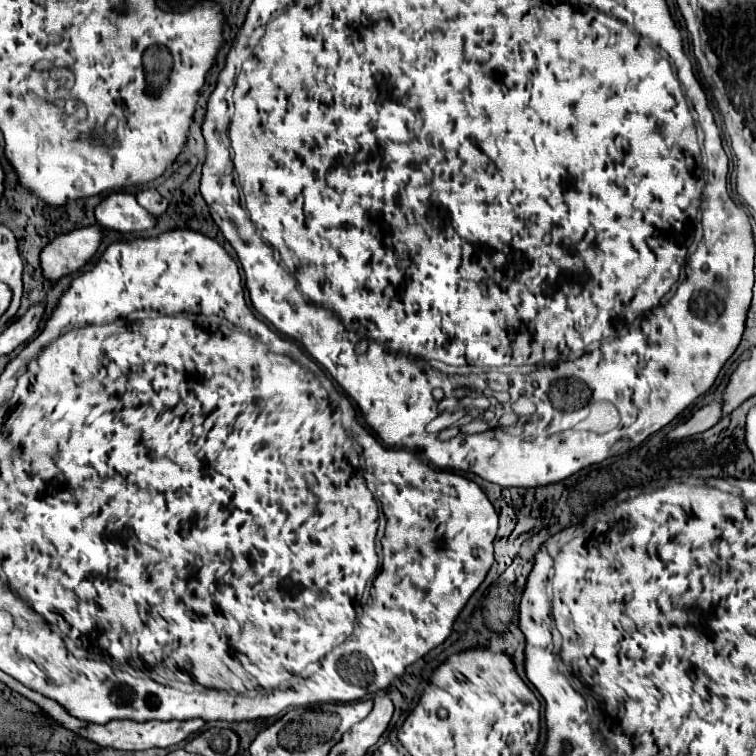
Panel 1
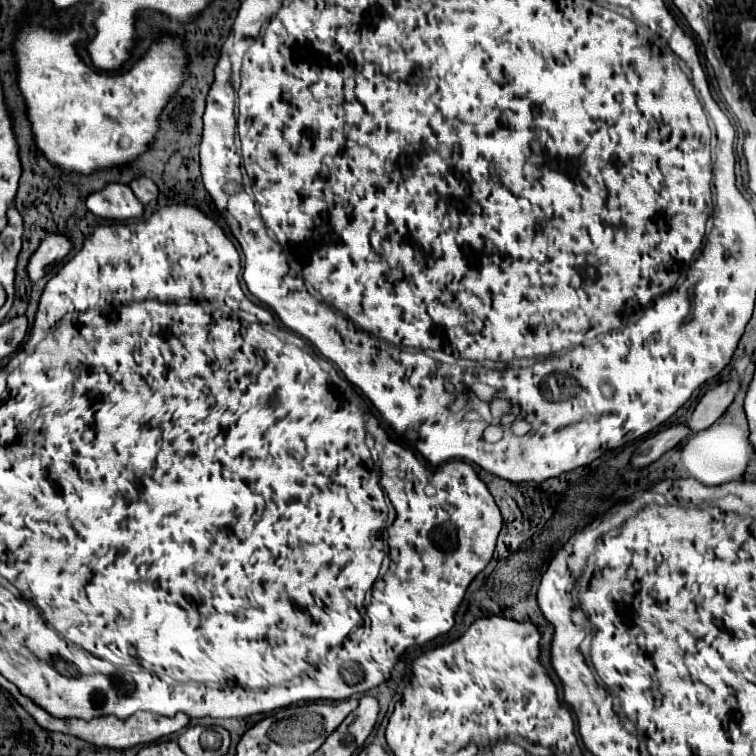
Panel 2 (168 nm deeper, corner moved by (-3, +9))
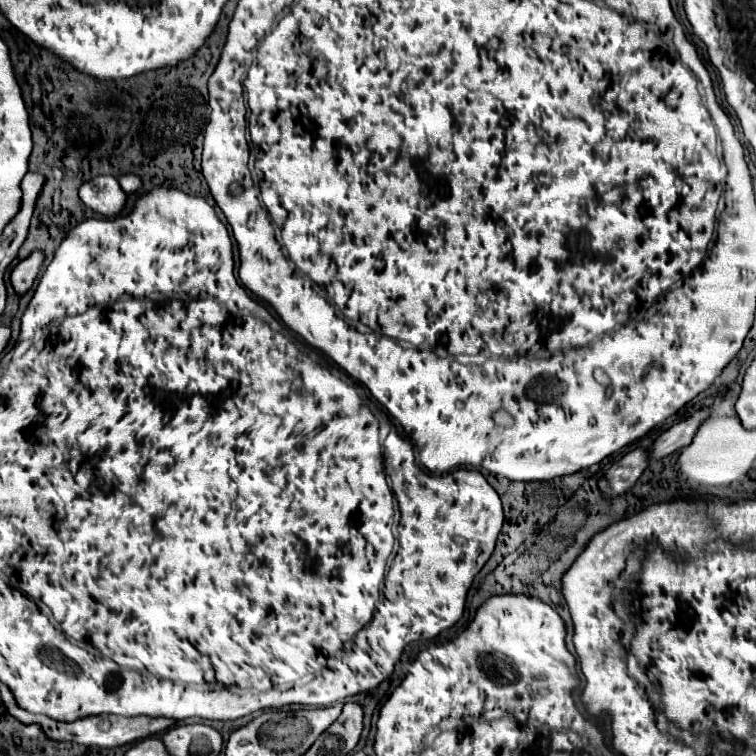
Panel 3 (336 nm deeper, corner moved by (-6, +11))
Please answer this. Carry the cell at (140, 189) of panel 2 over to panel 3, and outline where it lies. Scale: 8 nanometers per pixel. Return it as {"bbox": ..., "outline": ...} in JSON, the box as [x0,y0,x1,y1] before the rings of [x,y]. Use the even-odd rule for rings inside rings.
{"bbox":[117,174,141,194],"outline":[[[133,174],[119,176],[119,178],[117,178],[117,182],[119,182],[121,190],[123,190],[123,192],[127,192],[127,194],[133,194],[133,192],[135,192],[135,190],[141,186],[141,180],[139,180],[139,176],[133,176]]]}

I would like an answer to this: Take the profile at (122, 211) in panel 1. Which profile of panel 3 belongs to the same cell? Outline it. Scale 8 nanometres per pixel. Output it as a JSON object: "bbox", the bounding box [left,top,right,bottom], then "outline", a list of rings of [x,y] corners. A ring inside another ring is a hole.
{"bbox":[79,176,127,216],"outline":[[[95,176],[79,188],[79,198],[85,206],[103,216],[117,216],[125,206],[127,194],[113,176]]]}

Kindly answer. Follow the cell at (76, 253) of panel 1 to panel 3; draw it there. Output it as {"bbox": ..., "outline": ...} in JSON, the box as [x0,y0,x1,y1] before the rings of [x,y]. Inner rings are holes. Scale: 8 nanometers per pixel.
{"bbox":[11,252,43,296],"outline":[[[33,252],[31,256],[27,256],[25,260],[17,262],[11,270],[11,284],[13,284],[13,290],[15,294],[23,296],[35,282],[37,278],[37,272],[39,272],[39,266],[43,262],[43,254],[41,252]]]}

